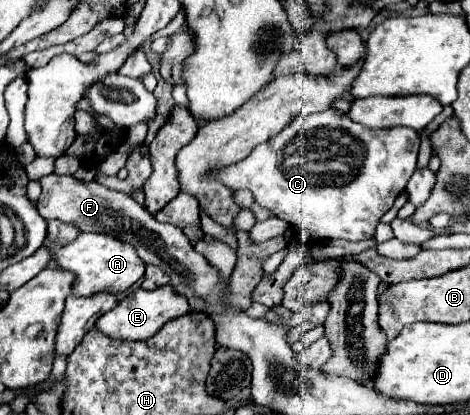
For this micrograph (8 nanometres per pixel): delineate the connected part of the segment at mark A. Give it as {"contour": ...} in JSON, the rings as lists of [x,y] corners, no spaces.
{"contour":[[[83,232],[75,242],[71,242],[65,248],[59,248],[55,252],[55,260],[61,268],[73,272],[77,276],[73,284],[73,294],[77,296],[89,296],[95,292],[123,292],[133,282],[137,282],[145,274],[145,262],[139,258],[137,250],[121,242],[113,234],[97,234],[97,232]]]}

